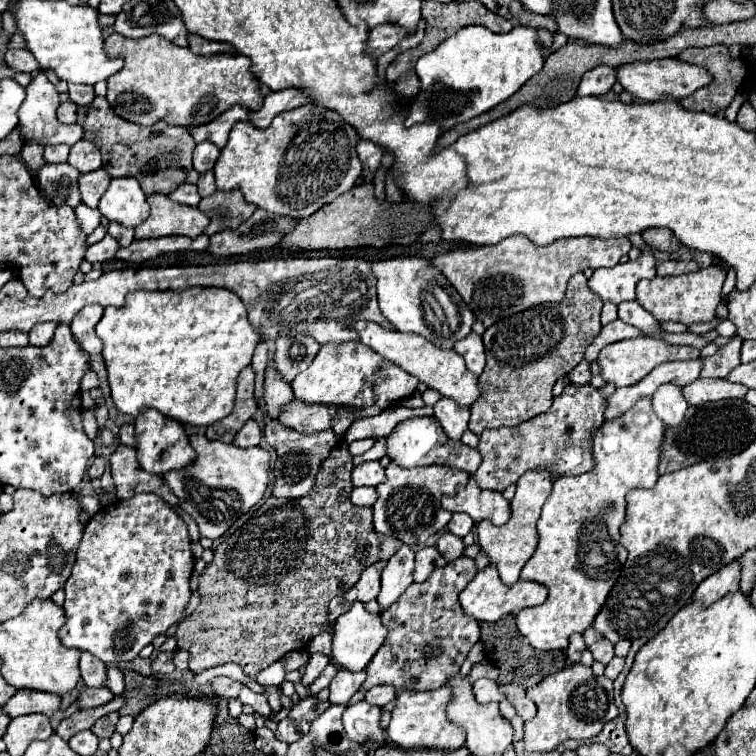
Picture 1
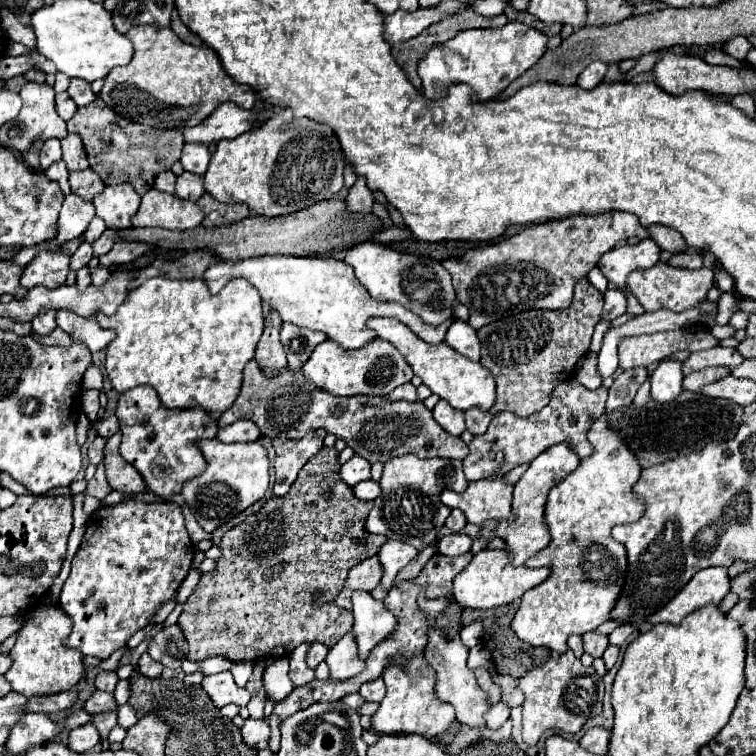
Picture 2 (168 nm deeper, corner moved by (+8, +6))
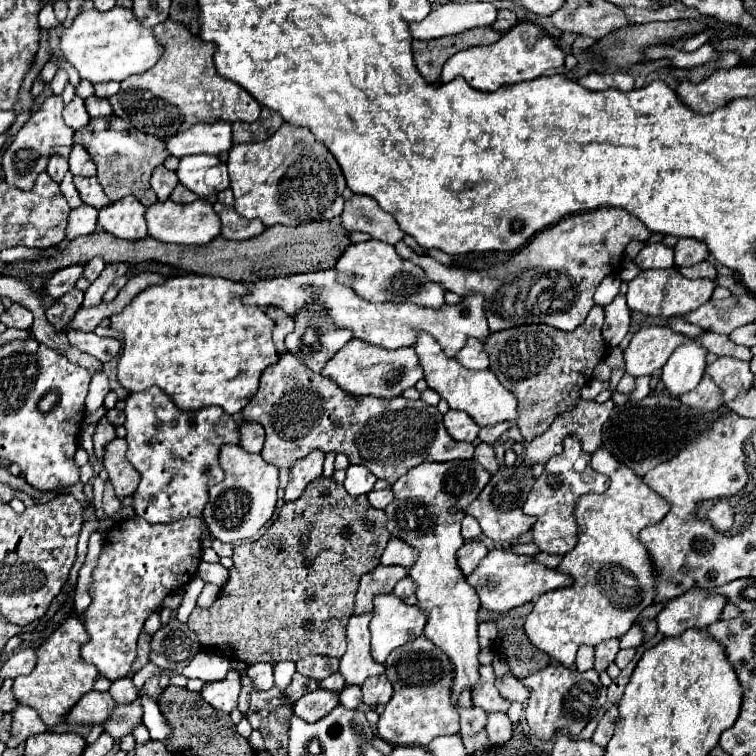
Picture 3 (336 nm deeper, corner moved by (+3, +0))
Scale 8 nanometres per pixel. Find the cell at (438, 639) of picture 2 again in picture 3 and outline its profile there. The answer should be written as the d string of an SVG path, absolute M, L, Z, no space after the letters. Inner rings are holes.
M445 461L445 463L421 463L399 477L391 489L395 499L385 507L387 531L409 543L419 551L419 559L409 571L409 577L417 583L417 607L427 617L423 635L435 643L453 665L451 701L461 715L461 735L473 735L487 723L487 713L481 707L459 705L463 691L473 691L479 681L479 645L477 645L477 609L479 597L475 589L465 581L465 575L455 563L455 553L463 545L461 519L463 513L451 515L451 507L467 507L487 485L489 477L475 461Z

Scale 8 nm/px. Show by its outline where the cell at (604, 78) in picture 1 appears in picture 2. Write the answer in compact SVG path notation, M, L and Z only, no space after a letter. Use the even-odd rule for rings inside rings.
M594 61L590 67L586 67L582 71L582 75L578 77L578 85L582 89L594 89L602 79L604 79L604 73L606 73L608 65L602 63L602 61Z

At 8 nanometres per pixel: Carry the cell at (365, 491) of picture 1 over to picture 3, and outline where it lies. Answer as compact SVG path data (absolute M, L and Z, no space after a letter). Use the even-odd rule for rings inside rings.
M383 489L383 491L371 491L367 493L367 499L369 499L369 505L375 507L375 509L385 509L391 499L393 499L393 491L391 489Z

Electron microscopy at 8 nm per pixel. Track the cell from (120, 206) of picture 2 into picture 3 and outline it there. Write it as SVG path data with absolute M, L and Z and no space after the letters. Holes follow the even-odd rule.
M127 195L111 205L105 205L99 211L99 225L103 231L119 239L137 241L147 235L143 213L145 213L145 205L139 203L135 197Z

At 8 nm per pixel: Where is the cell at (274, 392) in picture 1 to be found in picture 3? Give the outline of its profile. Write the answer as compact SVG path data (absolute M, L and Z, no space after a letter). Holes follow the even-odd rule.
M267 307L267 313L273 313L273 321L275 321L275 329L273 329L273 343L275 343L275 349L279 355L287 353L287 347L285 347L285 335L289 335L293 331L293 319L285 313L285 311L279 311L279 307Z

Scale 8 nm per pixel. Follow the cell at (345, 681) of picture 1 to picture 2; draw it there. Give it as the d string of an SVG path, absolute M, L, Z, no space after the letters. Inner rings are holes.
M346 633L328 653L326 663L330 667L330 677L332 679L350 679L358 675L364 667L366 661L358 657L358 645L354 645L354 633Z

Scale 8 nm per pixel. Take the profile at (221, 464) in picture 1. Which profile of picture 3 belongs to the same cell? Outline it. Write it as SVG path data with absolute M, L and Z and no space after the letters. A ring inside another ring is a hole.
M223 445L219 465L225 471L225 479L209 489L209 501L201 517L209 533L223 543L251 539L273 515L279 489L279 469L267 463L261 455L243 451L239 445Z

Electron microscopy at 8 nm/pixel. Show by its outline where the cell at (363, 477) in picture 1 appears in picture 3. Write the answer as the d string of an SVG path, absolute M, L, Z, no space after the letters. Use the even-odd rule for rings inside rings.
M349 465L347 469L347 477L343 481L347 493L359 497L363 493L369 493L375 485L375 475L371 475L371 471L367 471L363 465Z

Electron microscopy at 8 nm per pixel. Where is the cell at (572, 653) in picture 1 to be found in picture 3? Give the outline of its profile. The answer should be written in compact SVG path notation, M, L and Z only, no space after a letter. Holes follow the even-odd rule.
M579 647L579 651L577 651L577 661L575 661L575 667L577 667L579 671L593 669L593 647Z

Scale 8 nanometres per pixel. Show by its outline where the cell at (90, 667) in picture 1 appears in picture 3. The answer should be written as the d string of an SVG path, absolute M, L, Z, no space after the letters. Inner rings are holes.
M121 677L121 679L113 681L111 689L109 689L109 695L115 699L115 703L131 703L139 697L137 689L133 687L131 679L127 679L127 677Z

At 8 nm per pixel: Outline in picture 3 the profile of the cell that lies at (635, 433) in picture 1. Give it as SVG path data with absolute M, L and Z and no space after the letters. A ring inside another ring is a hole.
M605 447L591 455L591 467L607 475L611 485L605 493L587 493L575 503L577 545L563 555L557 567L557 571L573 577L573 585L543 593L525 621L529 641L565 667L573 667L579 645L595 647L611 637L621 637L635 623L637 615L653 603L653 569L637 533L659 523L669 511L669 503Z

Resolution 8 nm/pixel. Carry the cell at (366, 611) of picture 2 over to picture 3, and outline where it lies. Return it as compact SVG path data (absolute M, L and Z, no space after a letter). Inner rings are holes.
M389 593L389 595L377 595L373 599L373 605L375 605L373 607L373 619L369 623L369 631L371 631L371 655L373 655L373 659L377 663L385 663L387 655L395 647L399 647L399 645L403 645L403 643L407 643L411 639L417 639L423 633L425 619L423 619L423 615L419 615L419 607L405 605L393 593Z

